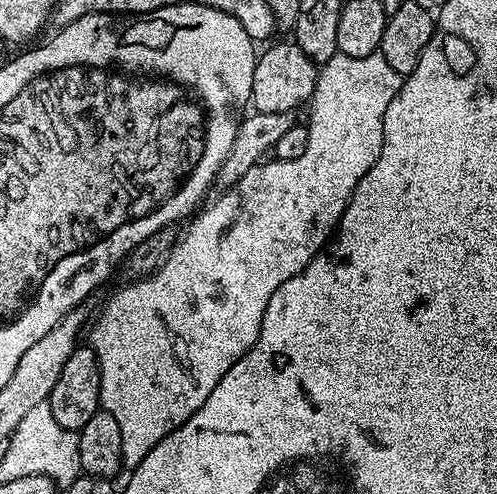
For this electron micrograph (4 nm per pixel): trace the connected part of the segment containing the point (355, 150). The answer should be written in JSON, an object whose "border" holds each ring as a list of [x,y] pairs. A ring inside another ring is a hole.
{"border":[[[381,53],[360,59],[336,57],[322,64],[319,67],[319,80],[311,94],[309,104],[311,116],[305,119],[305,126],[309,133],[309,146],[305,148],[305,153],[301,153],[301,157],[297,157],[297,161],[275,159],[270,161],[271,163],[260,162],[253,169],[249,169],[249,173],[245,173],[245,177],[241,177],[241,181],[237,181],[232,187],[228,187],[222,192],[223,196],[208,211],[200,210],[190,220],[192,223],[187,232],[180,239],[178,236],[174,240],[173,246],[163,256],[161,264],[154,271],[131,281],[133,283],[128,287],[121,288],[100,309],[96,319],[94,316],[93,326],[90,328],[92,331],[89,345],[95,351],[101,369],[99,402],[102,410],[113,413],[113,417],[117,420],[117,429],[121,429],[121,457],[124,468],[130,469],[141,465],[141,461],[149,453],[149,449],[153,449],[153,445],[157,445],[157,441],[161,441],[166,435],[173,433],[173,429],[177,429],[182,423],[189,421],[189,417],[193,417],[193,413],[197,413],[197,409],[201,409],[201,405],[205,405],[205,397],[209,397],[209,393],[213,393],[213,389],[217,389],[217,381],[221,381],[221,377],[225,377],[225,373],[229,373],[229,369],[233,369],[235,362],[257,341],[261,321],[265,317],[265,309],[269,305],[269,297],[273,297],[273,293],[277,293],[277,289],[281,285],[285,285],[285,281],[289,281],[289,277],[301,273],[301,269],[305,269],[305,265],[309,265],[309,261],[313,261],[313,257],[328,246],[335,228],[339,225],[339,218],[345,213],[345,209],[353,197],[353,189],[357,187],[361,177],[365,177],[365,173],[369,173],[369,169],[375,164],[381,153],[385,109],[389,109],[389,101],[393,101],[393,97],[397,97],[403,80],[404,76],[399,75],[397,69],[392,69],[389,61],[385,61],[385,57]]]}

